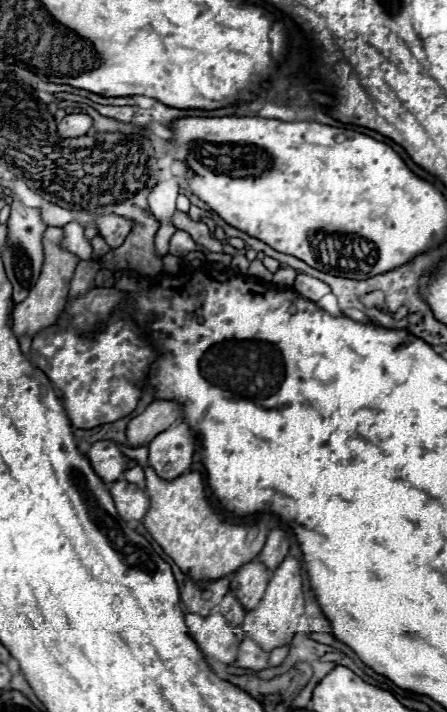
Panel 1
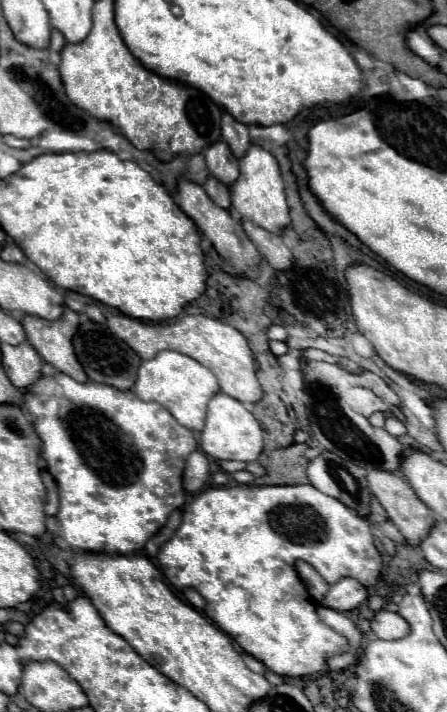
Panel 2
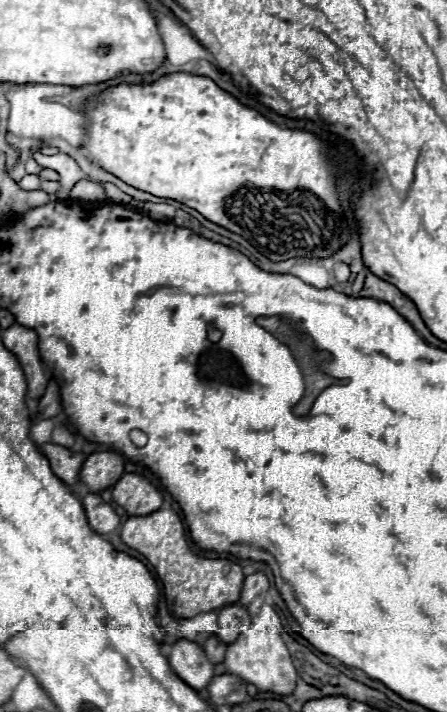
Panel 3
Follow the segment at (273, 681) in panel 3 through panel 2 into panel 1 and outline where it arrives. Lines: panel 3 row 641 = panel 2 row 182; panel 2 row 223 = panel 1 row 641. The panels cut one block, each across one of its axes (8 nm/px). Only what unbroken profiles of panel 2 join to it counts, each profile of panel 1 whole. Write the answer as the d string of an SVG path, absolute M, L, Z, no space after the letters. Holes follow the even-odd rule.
M286 558L274 576L268 582L264 598L254 610L254 622L244 628L244 634L254 640L264 652L290 644L292 636L298 630L300 616L304 612L304 594L302 594L302 562L296 558Z

